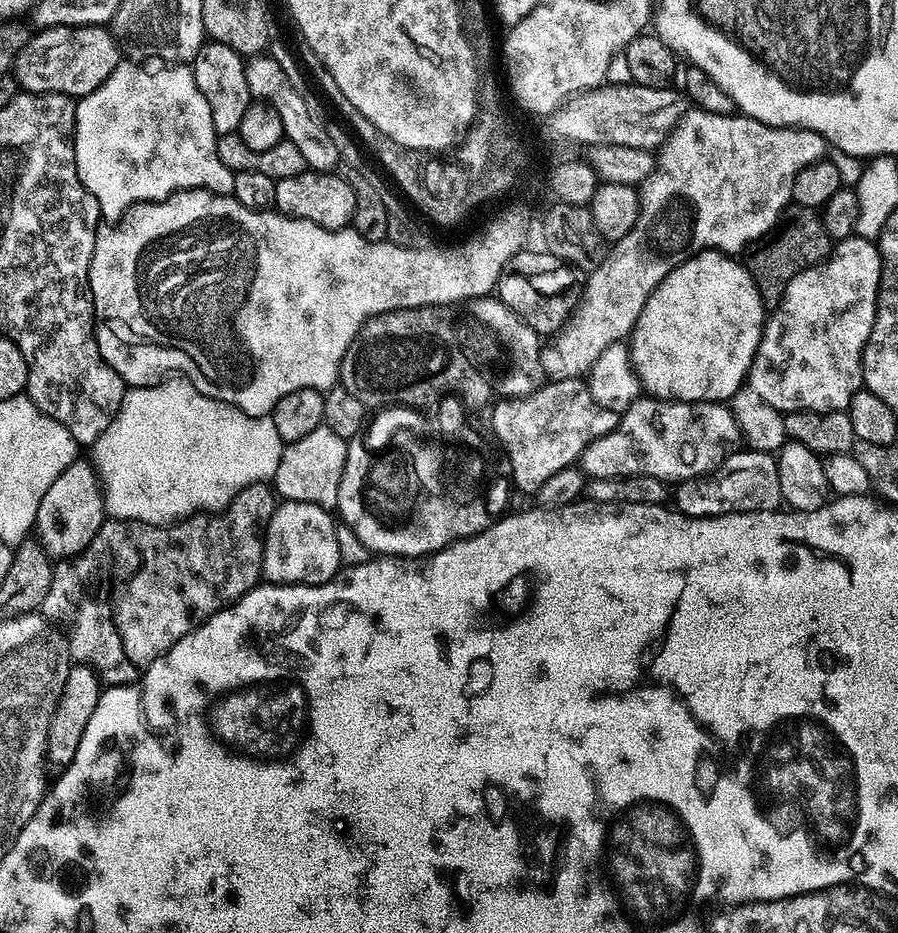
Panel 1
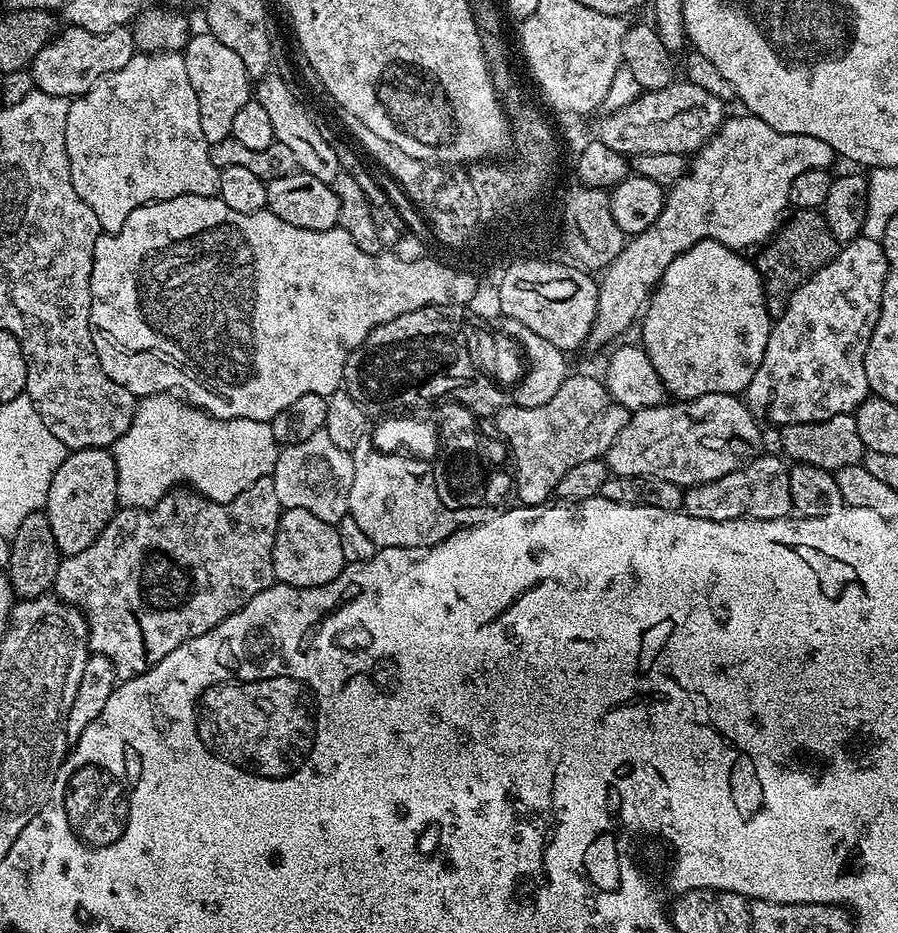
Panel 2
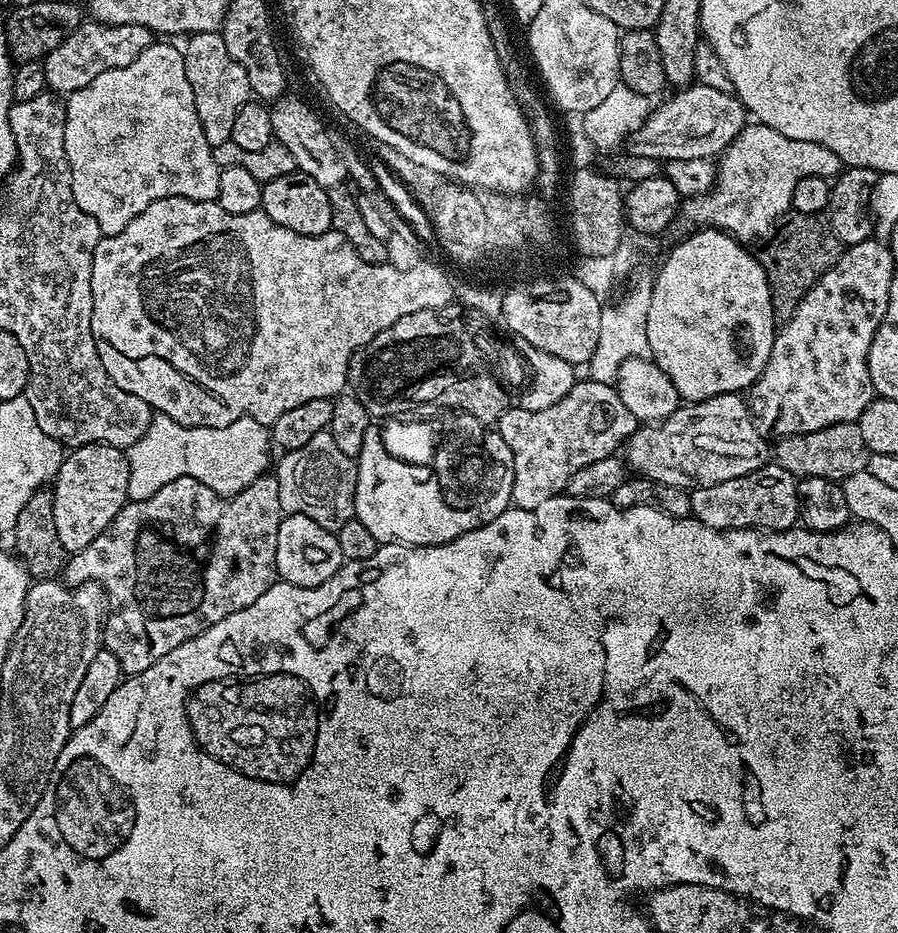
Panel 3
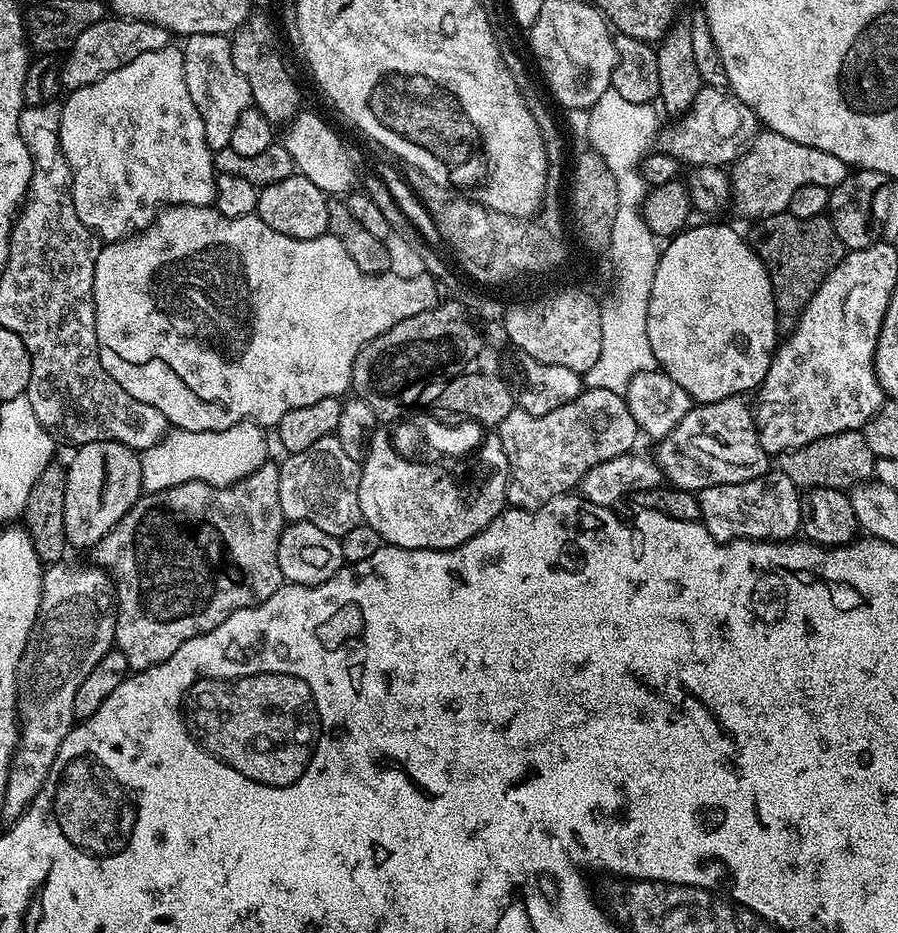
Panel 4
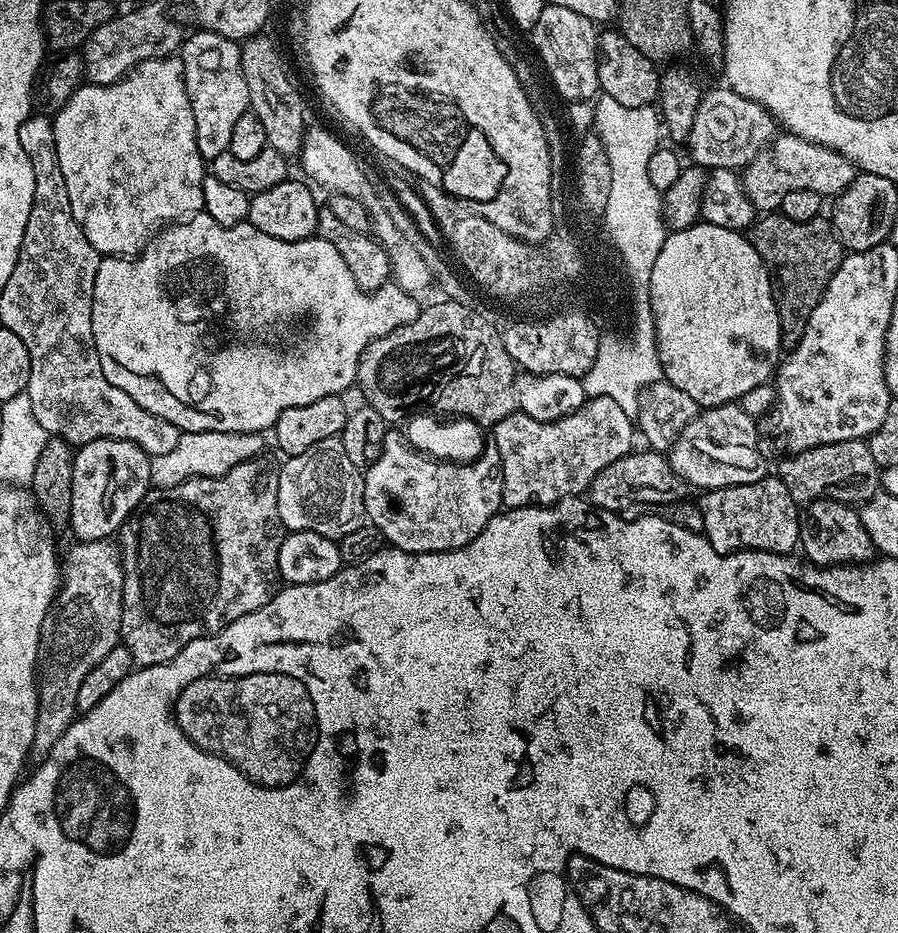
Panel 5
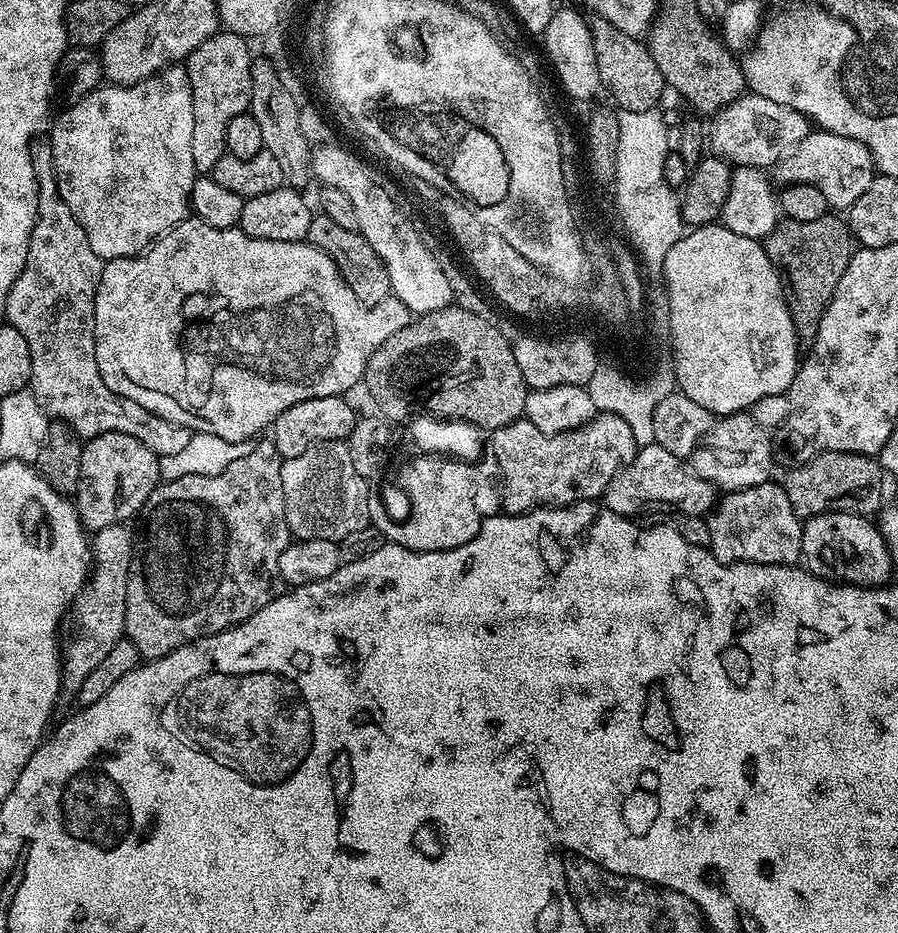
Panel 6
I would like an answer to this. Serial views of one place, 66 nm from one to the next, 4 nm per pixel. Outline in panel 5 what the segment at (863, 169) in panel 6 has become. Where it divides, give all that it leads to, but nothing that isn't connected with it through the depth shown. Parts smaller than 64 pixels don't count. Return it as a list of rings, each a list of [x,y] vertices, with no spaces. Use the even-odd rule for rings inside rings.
[[[782,134],[743,169],[742,179],[752,205],[761,213],[772,214],[779,209],[790,190],[814,190],[825,198],[835,198],[851,186],[857,175],[856,165],[841,152],[803,140],[800,136]]]

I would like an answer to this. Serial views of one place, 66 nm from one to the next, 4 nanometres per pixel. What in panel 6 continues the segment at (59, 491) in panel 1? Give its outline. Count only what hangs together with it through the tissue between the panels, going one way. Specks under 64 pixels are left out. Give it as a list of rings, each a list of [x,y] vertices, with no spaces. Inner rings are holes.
[[[102,434],[85,443],[82,450],[82,474],[74,493],[74,503],[85,529],[95,530],[123,524],[139,517],[146,498],[150,498],[156,485],[161,483],[160,457],[142,446],[130,434]]]

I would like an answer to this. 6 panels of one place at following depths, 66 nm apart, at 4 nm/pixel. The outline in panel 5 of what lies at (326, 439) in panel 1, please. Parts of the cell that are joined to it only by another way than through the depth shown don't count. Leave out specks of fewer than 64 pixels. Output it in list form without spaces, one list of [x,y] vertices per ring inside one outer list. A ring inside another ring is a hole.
[[[339,438],[314,442],[310,450],[302,450],[302,454],[287,457],[279,465],[278,471],[278,514],[280,523],[288,532],[313,532],[339,542],[344,535],[366,524],[364,508],[364,472],[350,462],[346,454],[346,446],[342,446]]]

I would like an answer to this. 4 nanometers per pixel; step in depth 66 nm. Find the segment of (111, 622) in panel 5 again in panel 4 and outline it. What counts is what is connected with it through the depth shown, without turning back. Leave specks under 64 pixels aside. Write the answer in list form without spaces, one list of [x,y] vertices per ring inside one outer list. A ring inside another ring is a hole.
[[[61,562],[49,564],[44,569],[42,580],[42,598],[40,609],[36,615],[36,624],[32,628],[32,636],[20,660],[18,669],[22,677],[22,695],[18,700],[18,720],[20,737],[16,743],[16,753],[8,767],[6,782],[6,798],[2,802],[5,821],[11,822],[28,809],[28,804],[39,794],[46,778],[50,774],[50,766],[54,766],[54,758],[58,754],[58,746],[66,738],[66,734],[74,726],[74,693],[82,686],[82,678],[102,662],[107,652],[113,651],[116,638],[116,586],[111,576],[99,566],[79,568],[76,564]]]

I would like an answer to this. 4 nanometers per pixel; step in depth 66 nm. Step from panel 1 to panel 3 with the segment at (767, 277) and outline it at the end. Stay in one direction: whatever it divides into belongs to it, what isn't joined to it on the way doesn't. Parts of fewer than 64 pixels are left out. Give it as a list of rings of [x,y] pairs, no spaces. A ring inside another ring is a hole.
[[[791,210],[780,217],[774,231],[764,242],[764,249],[758,252],[758,259],[770,286],[774,318],[777,325],[783,326],[790,322],[790,318],[794,318],[794,310],[798,310],[802,298],[815,286],[818,278],[822,278],[822,274],[826,274],[826,270],[838,262],[842,245],[823,215]]]

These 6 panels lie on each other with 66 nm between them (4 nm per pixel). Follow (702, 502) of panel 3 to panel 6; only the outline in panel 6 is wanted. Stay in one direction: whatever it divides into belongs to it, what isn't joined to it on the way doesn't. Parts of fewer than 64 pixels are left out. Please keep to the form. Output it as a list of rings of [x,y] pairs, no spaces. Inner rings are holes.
[[[769,482],[728,490],[707,517],[710,526],[708,548],[723,564],[790,564],[801,563],[802,517],[790,506],[783,483]]]

